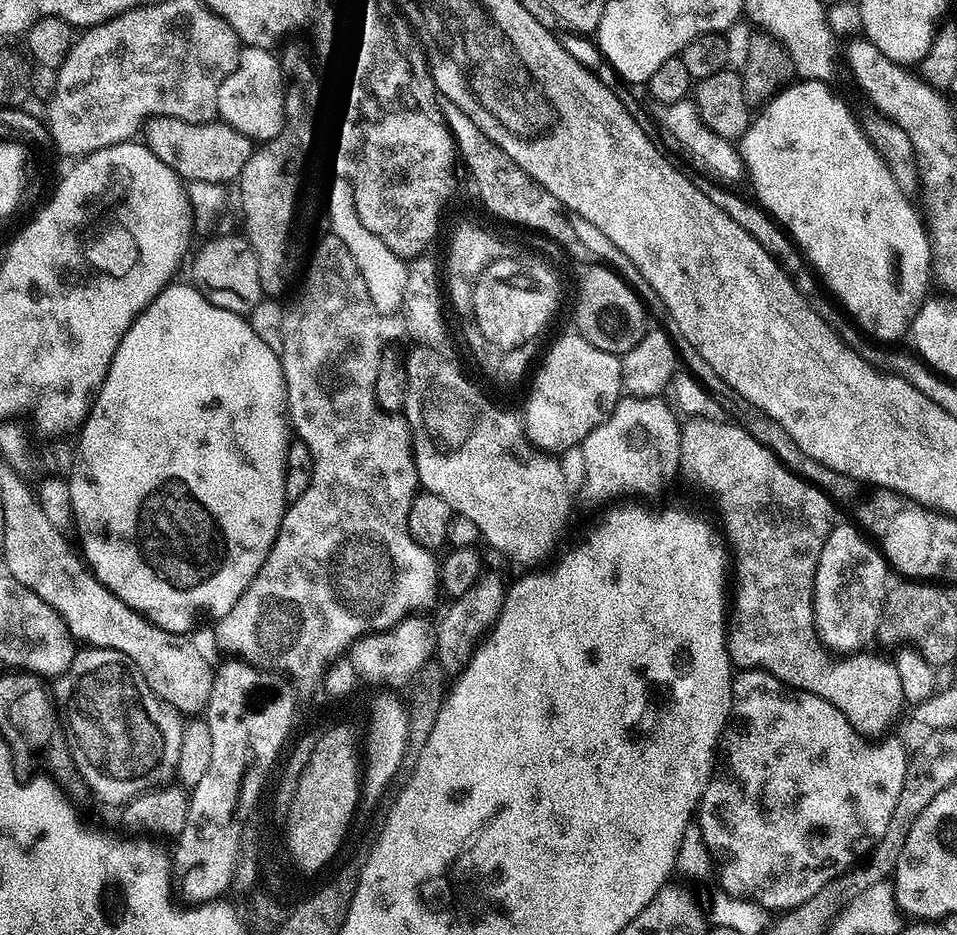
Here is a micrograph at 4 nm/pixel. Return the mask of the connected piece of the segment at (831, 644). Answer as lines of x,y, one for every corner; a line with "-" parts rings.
837,523
829,532
816,567
812,605
820,641
833,653
864,650
886,616
890,569
879,547
855,523

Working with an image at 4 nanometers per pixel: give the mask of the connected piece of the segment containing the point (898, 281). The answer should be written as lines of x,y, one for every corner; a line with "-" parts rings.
800,78
780,89
770,100
763,105
759,113
755,113
754,119
738,141
738,147
747,177
751,180
752,188
756,191
755,199
766,209
768,216
774,218
780,228
786,230
797,248
806,257
807,263
813,264
815,275
822,281
823,287
829,288
838,301
839,307
854,321
857,328
867,334
873,341
886,342
884,340
896,340
900,335
907,333
912,327
912,320
929,295
928,279
933,279
933,259
931,254
931,242
925,221
916,213
917,205
908,201
901,190
898,190
898,182
894,182
894,174
890,172
883,157
873,146
863,130
861,121
856,121
854,113
848,109
848,104
840,96
831,92
829,85
819,78

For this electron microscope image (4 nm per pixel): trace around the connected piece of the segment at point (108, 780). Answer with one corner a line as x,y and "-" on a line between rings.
81,647
65,672
55,677
54,703
62,717
71,763
76,763
81,778
102,803
123,806
175,773
185,721
150,690
126,654

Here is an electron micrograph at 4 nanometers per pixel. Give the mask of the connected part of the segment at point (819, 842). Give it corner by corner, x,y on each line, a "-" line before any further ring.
759,668
740,670
732,677
732,712
728,716
728,725
718,745
718,759
706,790
700,796
698,805
698,829
708,851
717,856
725,856
724,865
720,868
720,884
725,893
739,900
751,901
760,909
787,910
797,908
802,902
814,898
830,882
834,882
845,872
851,872
857,864
867,857
876,843
886,834
886,826
890,826
890,818
894,814
894,806
898,806
898,794
902,794
902,786
906,782
909,749
904,749
900,740
884,740
874,744
869,737
863,735
850,724
846,714
838,710
826,698
818,698
818,694
799,692
790,688
768,672

